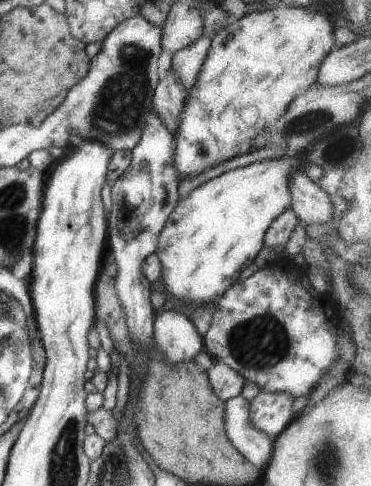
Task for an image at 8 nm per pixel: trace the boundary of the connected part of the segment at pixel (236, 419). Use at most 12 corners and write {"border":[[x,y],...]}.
{"border":[[249,401],[224,404],[228,440],[263,470],[275,437],[252,426]]}

